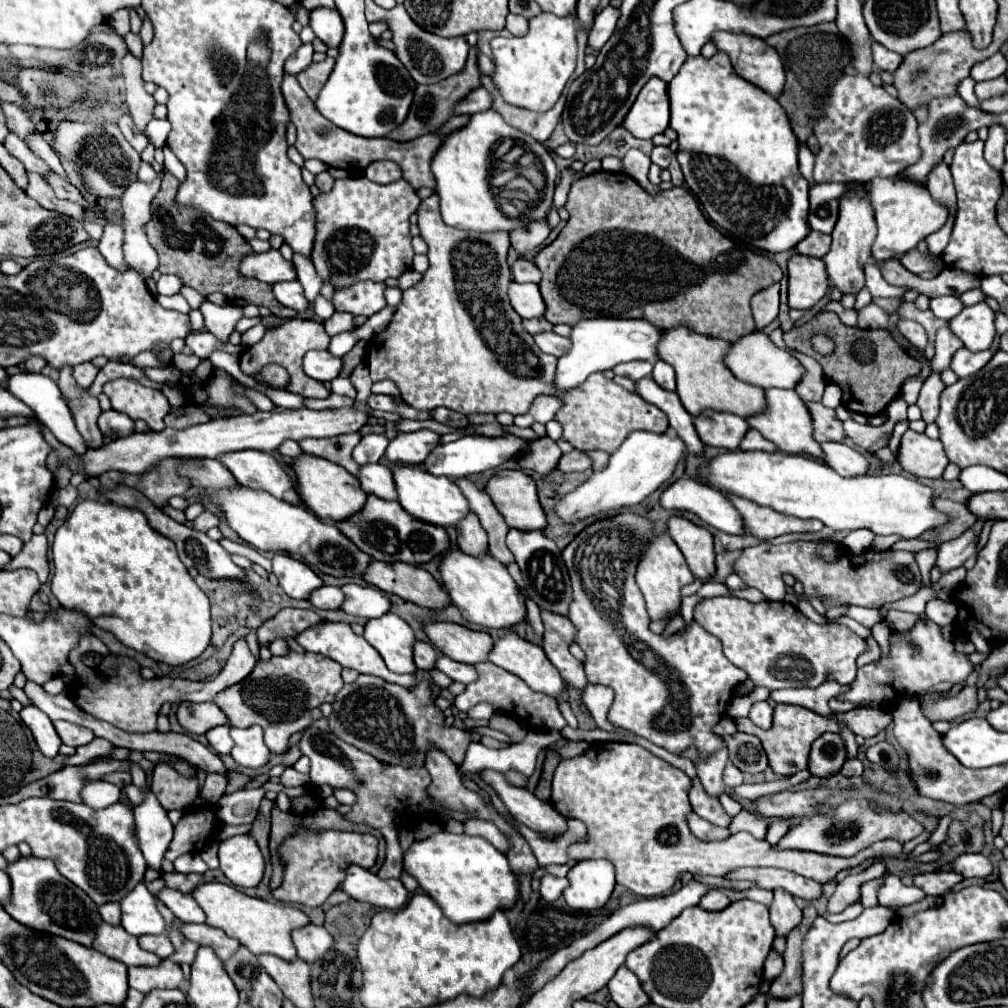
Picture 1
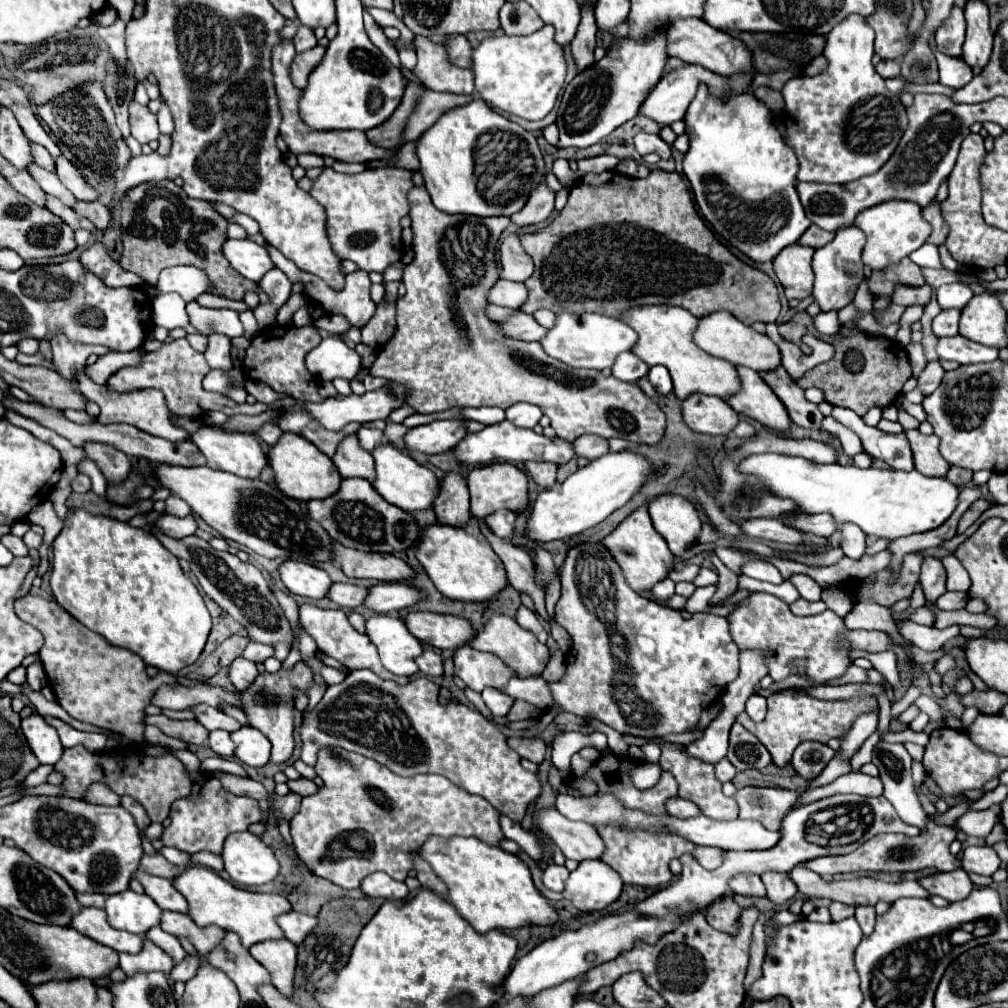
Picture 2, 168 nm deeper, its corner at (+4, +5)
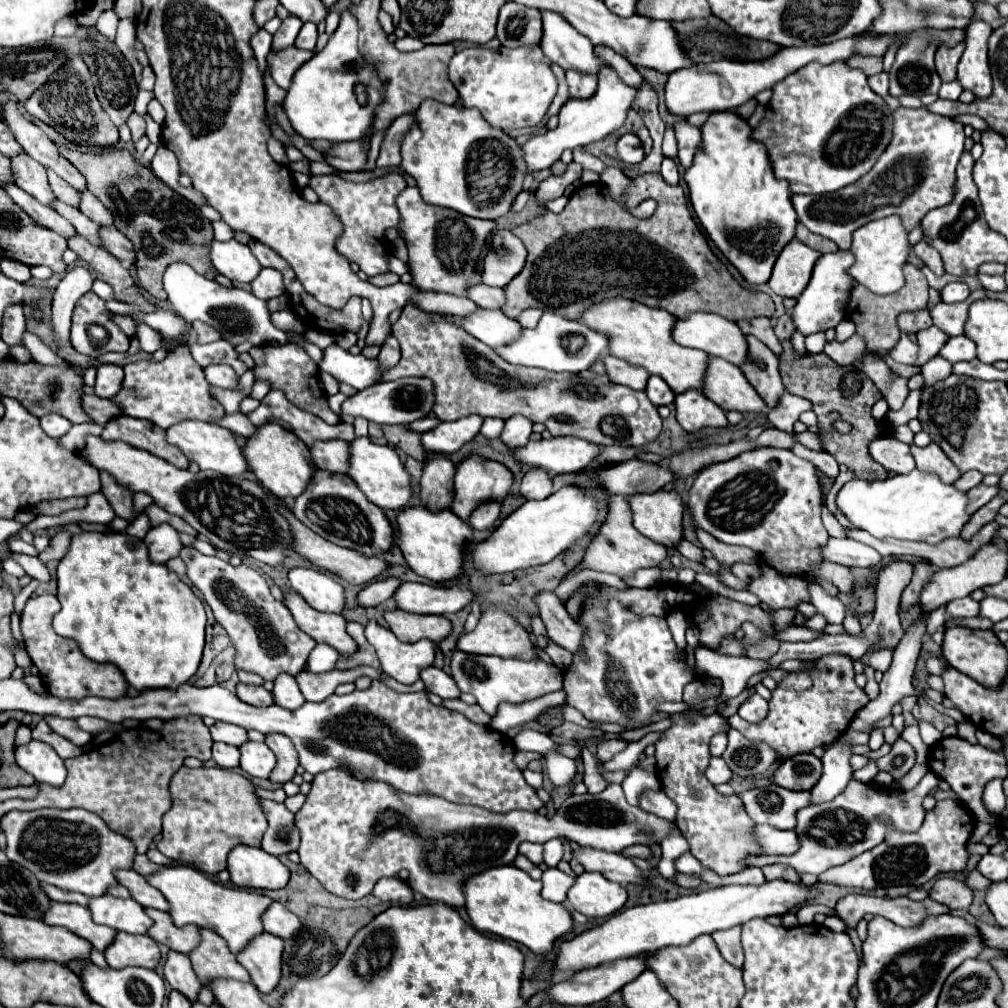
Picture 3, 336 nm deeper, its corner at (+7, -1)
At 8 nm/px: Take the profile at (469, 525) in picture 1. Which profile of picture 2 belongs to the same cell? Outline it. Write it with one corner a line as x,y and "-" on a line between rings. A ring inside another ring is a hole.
448,472
440,480
438,498
434,500
432,510
436,512
436,518
440,524
464,526
472,518
468,486
458,472

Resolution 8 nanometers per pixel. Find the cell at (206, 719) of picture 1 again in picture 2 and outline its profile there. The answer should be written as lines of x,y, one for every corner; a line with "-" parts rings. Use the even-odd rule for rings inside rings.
198,704
192,708
196,712
196,718
198,722
206,728
206,730
226,730
226,732
234,732
240,728
240,722
234,720
232,716
212,708
212,706
206,706
206,704

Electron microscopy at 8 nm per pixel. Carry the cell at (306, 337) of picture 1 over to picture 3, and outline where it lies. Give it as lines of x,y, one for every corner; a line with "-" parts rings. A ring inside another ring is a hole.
285,344
285,346
255,346
249,350
255,368
255,380
265,380
269,382
271,390
283,390
283,394
287,396
287,400
291,400
297,408
319,416
321,420
325,420
327,424
339,424
339,416
327,406
327,396
319,386
319,378
317,378
317,364
309,358
309,354
297,346
297,344

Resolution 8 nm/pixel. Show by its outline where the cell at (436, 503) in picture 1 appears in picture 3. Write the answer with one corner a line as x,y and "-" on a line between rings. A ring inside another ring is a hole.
355,438
351,442
351,462
349,464
351,464
349,476
357,482
357,486
367,496
369,502
377,504
381,510
397,510
399,512
399,510
407,508
407,504
413,496
411,476
391,446
375,444
369,438

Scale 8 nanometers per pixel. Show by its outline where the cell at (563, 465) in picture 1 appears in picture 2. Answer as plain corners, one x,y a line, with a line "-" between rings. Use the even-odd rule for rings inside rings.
596,434
576,438
576,440
574,440
574,450
576,450
576,456
584,456
584,458
588,458
588,460
600,458
602,454
610,452
608,440
602,438
602,436
596,436

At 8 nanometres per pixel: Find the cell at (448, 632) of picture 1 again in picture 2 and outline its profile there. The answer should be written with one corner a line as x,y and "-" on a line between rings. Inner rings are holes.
408,612
404,624
408,626
408,632
420,642
436,646
440,650
464,646
474,636
470,622
452,614

